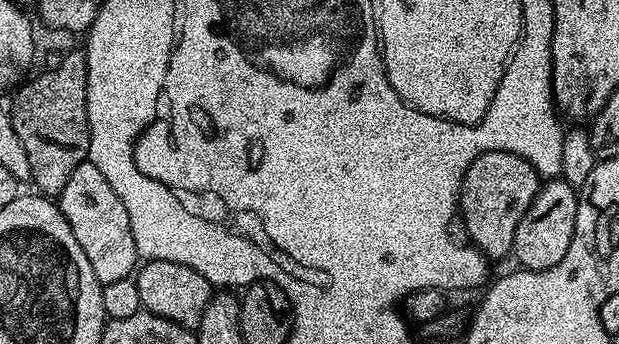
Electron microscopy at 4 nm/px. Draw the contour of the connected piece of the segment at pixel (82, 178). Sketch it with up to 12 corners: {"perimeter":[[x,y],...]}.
{"perimeter":[[89,161],[57,202],[97,281],[139,254],[121,197]]}

